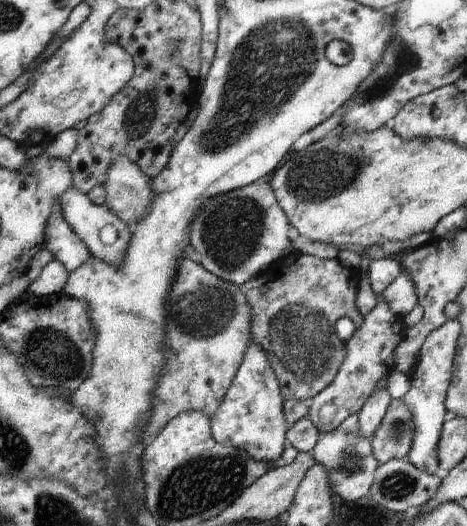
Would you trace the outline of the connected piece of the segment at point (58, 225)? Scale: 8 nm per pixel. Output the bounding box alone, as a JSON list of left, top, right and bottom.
[44,202,92,273]

